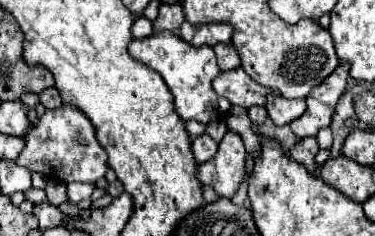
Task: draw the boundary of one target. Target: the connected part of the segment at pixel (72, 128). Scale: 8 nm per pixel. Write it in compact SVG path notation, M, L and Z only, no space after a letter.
M60 106L56 110L46 110L40 122L32 130L28 130L26 148L16 158L16 164L28 168L30 172L40 172L50 180L60 180L66 184L68 182L94 184L108 170L106 158L108 156L98 144L94 126L90 124L90 120L76 108Z

